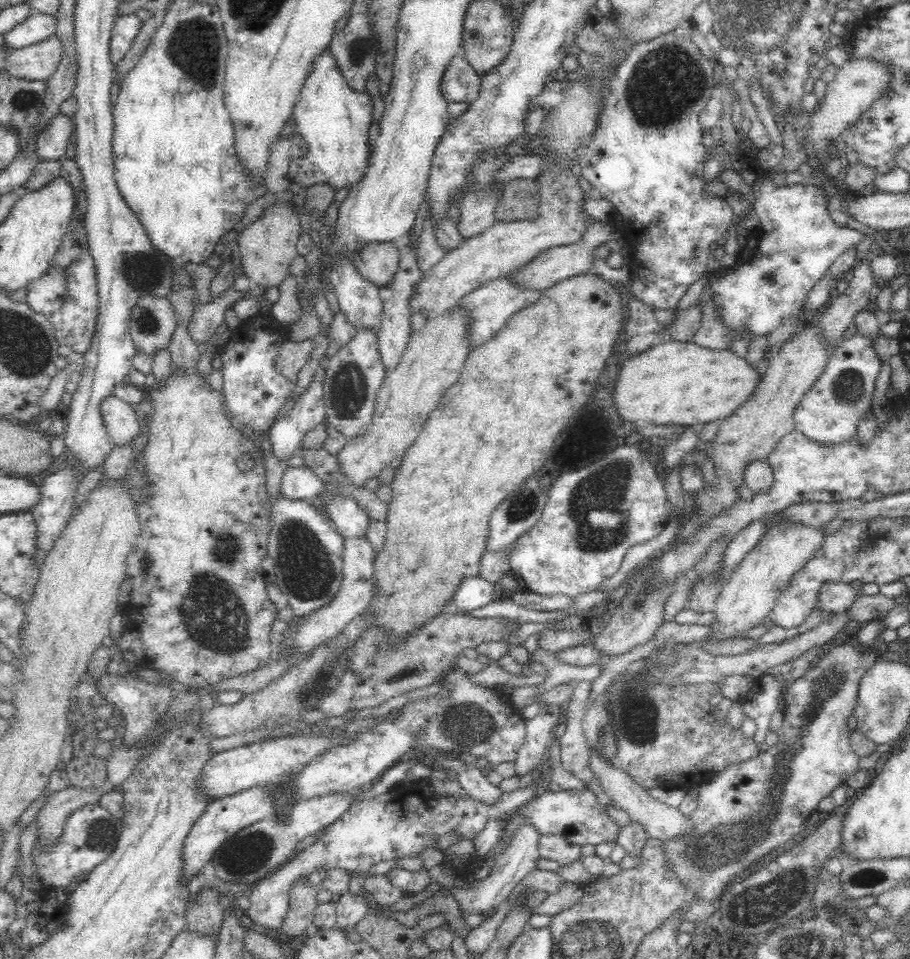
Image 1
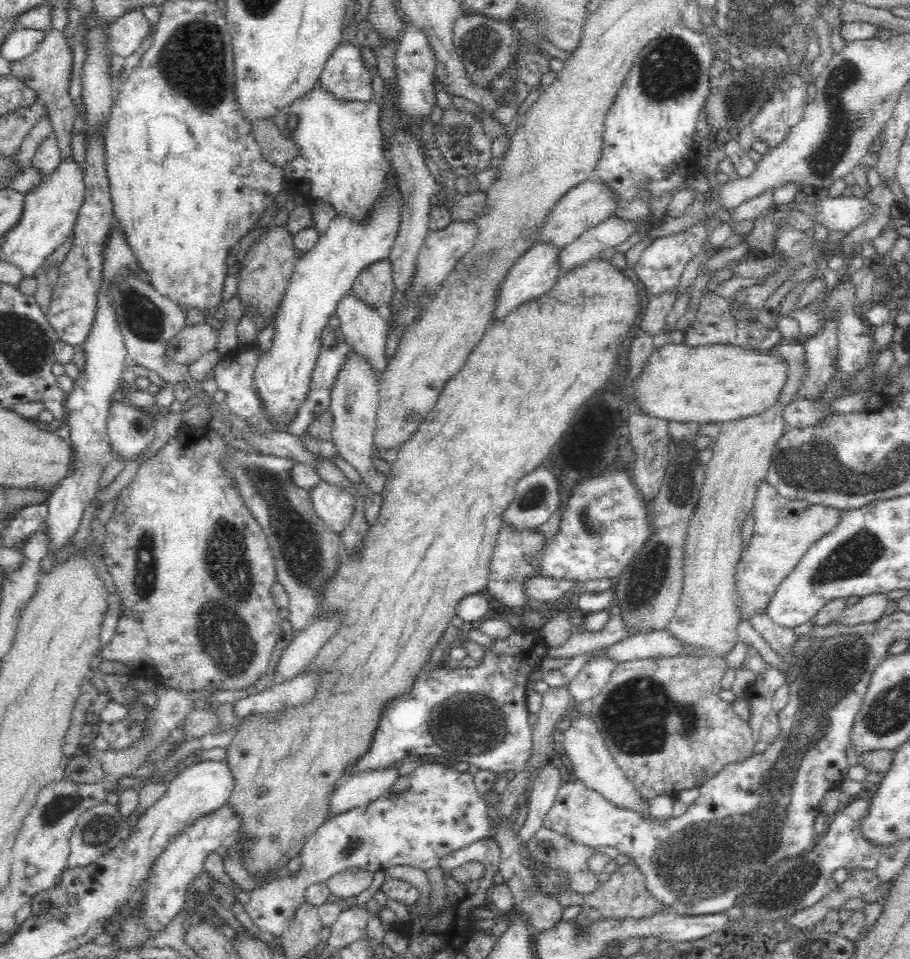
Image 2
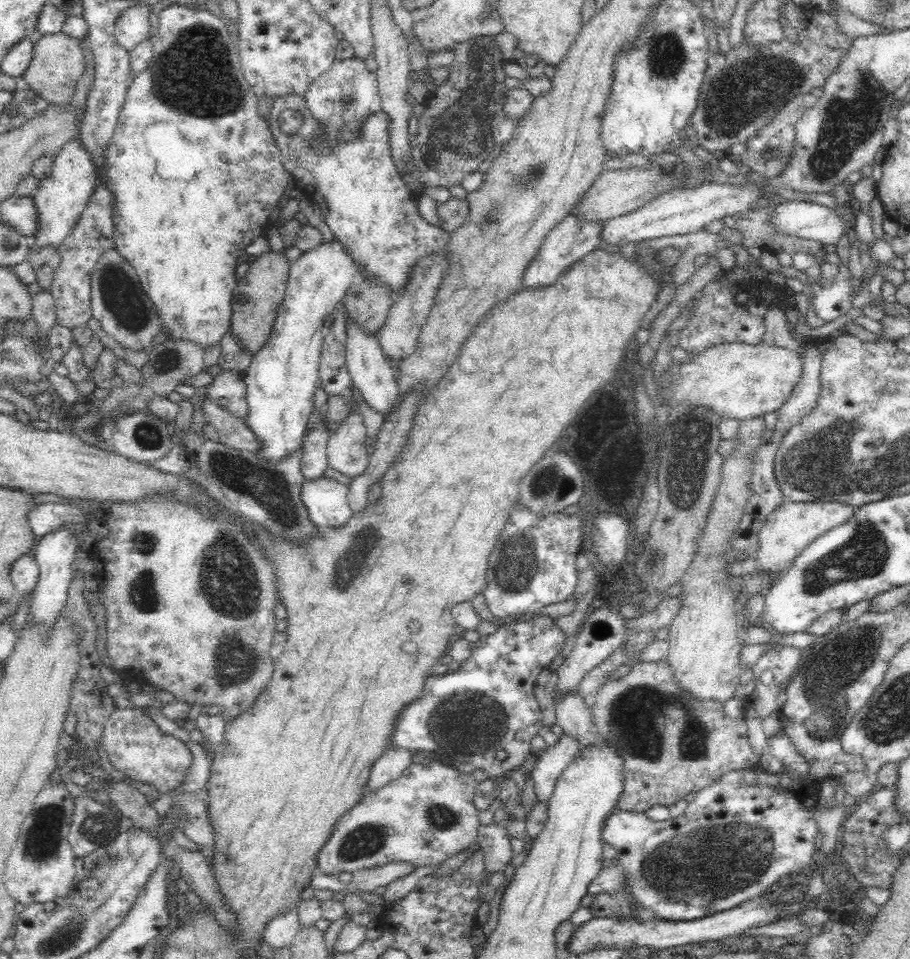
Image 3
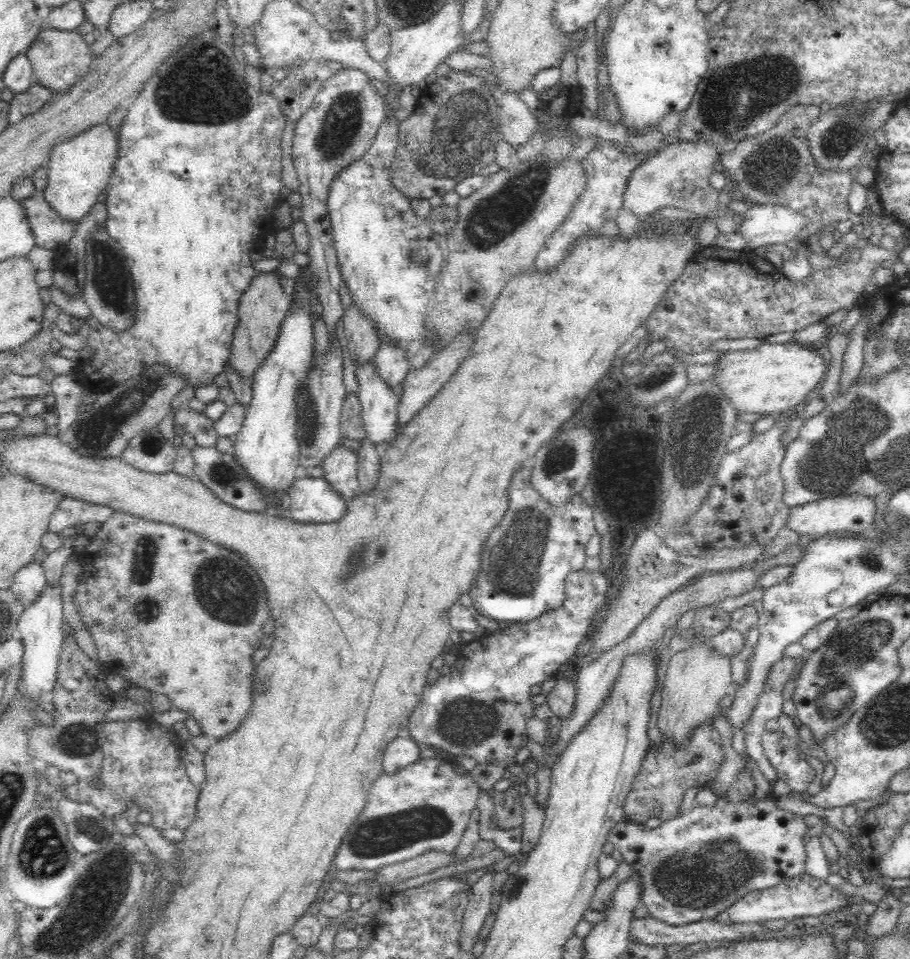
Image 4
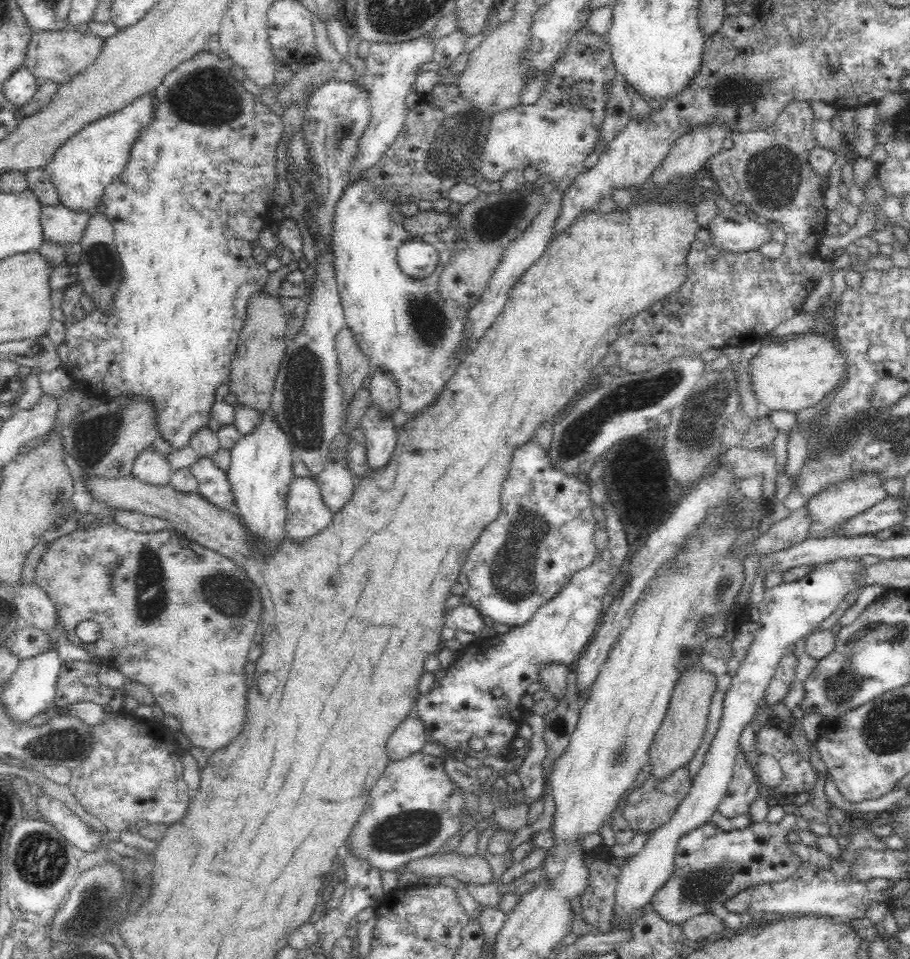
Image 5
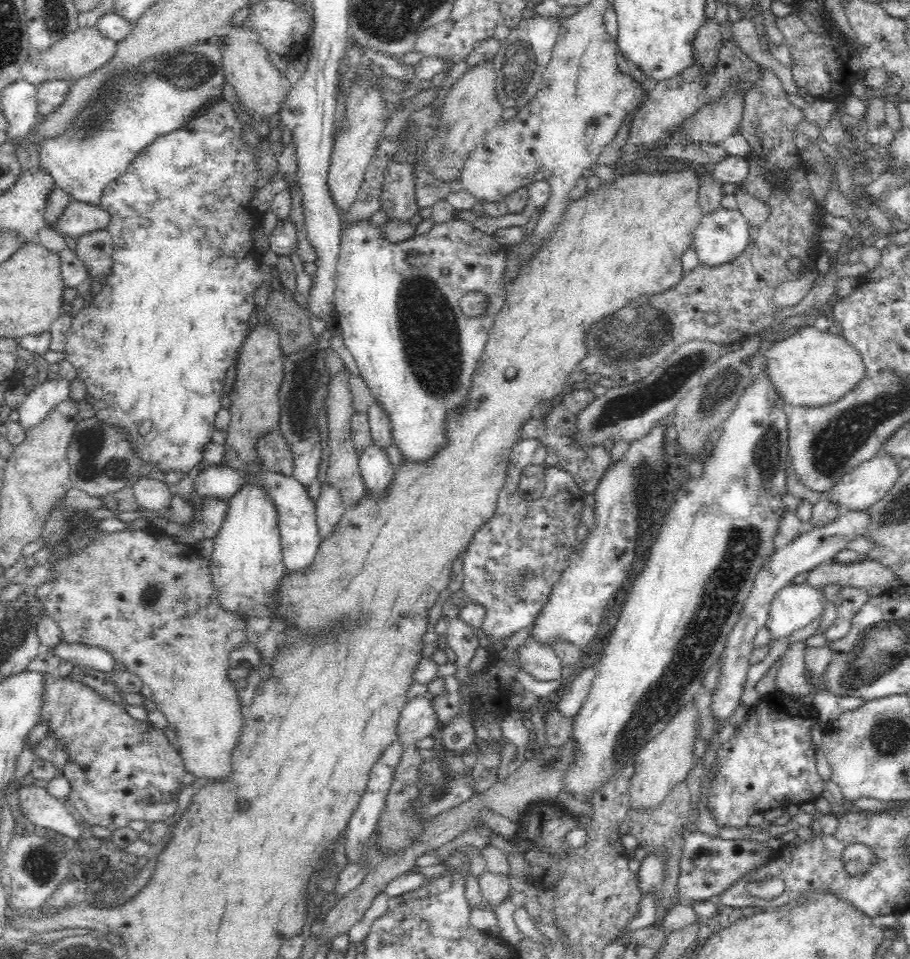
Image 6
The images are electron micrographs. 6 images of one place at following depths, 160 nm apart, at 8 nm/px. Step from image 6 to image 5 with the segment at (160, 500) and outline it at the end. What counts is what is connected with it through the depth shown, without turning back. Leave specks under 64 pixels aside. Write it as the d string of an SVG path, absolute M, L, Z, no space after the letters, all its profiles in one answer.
M150 444L134 458L131 473L142 482L168 484L172 472L170 468L168 457Z

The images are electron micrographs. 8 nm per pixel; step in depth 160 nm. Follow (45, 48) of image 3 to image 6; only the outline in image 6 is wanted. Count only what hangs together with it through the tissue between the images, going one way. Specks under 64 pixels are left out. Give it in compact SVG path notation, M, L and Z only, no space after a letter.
M96 26L78 27L74 32L69 32L64 38L60 38L58 42L52 42L46 50L30 50L26 61L22 64L21 78L36 86L55 79L76 81L105 66L114 56L114 50L116 50L116 41L106 38Z

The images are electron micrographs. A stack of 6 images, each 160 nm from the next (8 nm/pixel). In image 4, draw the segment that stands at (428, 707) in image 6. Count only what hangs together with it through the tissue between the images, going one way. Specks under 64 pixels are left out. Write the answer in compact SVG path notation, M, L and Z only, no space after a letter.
M393 738L383 754L382 772L392 774L406 768L419 759L421 749L422 746L410 738Z

